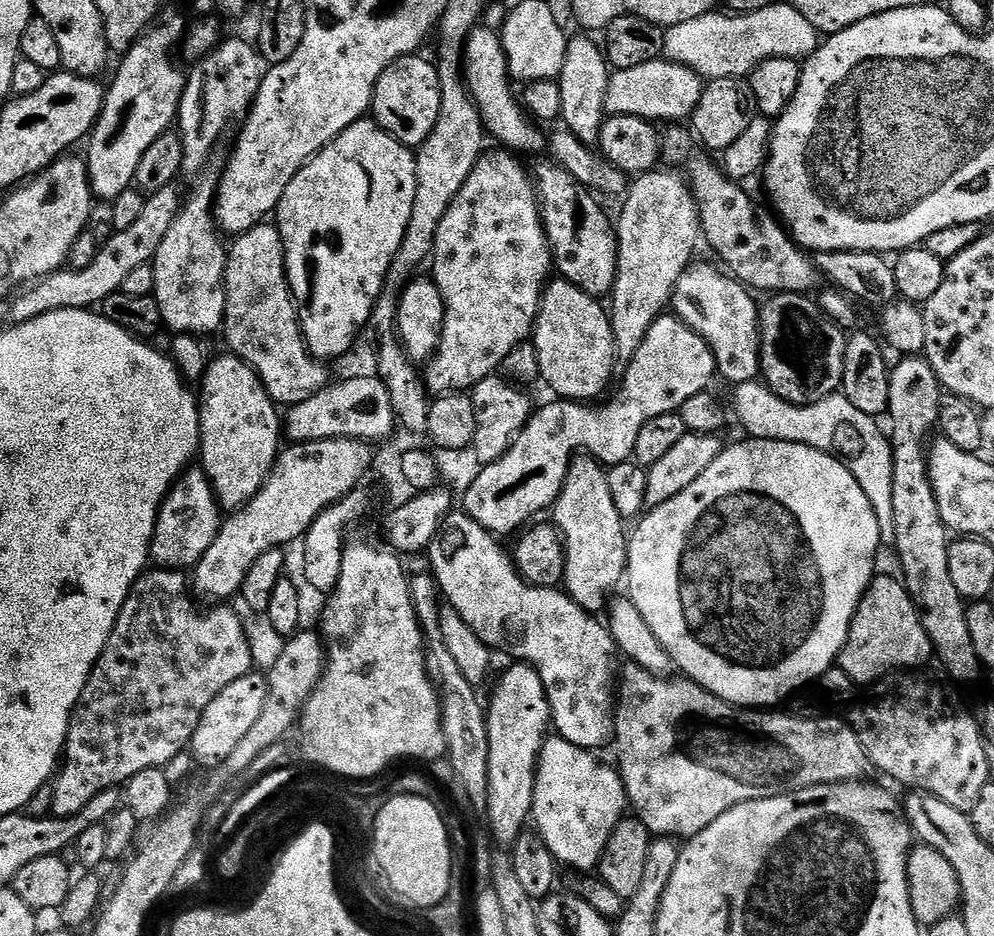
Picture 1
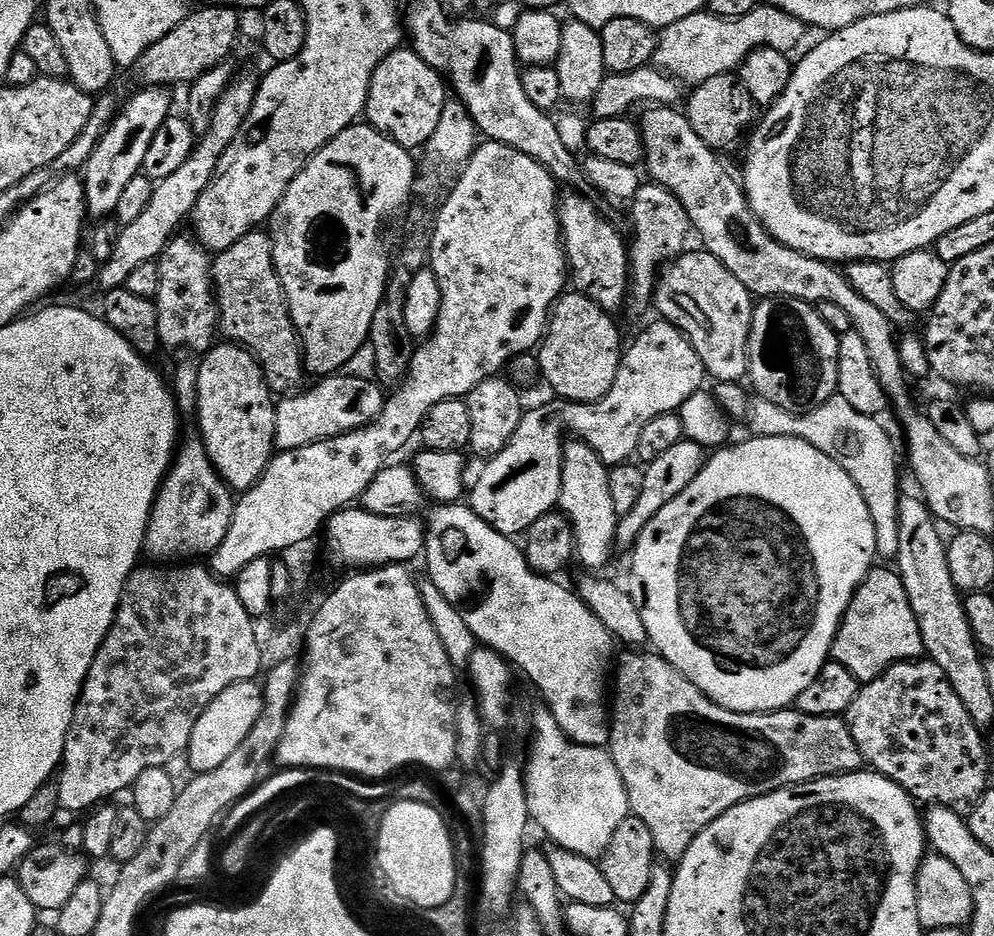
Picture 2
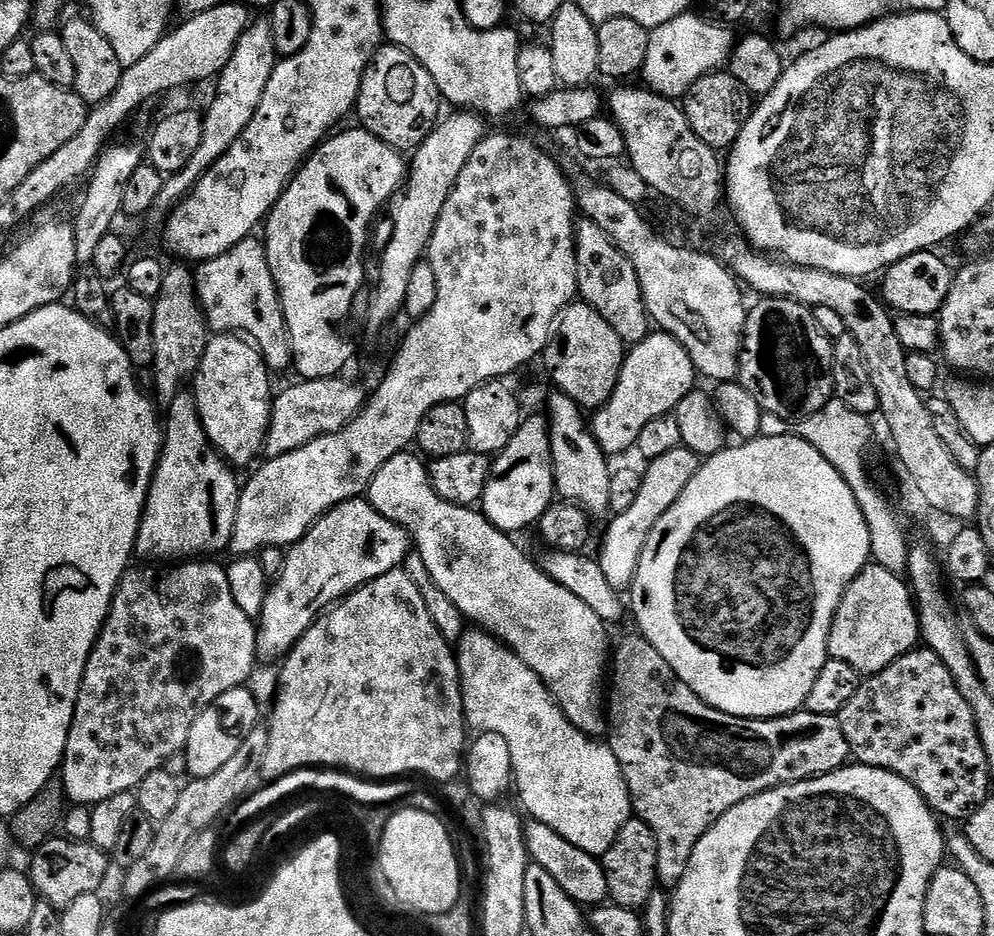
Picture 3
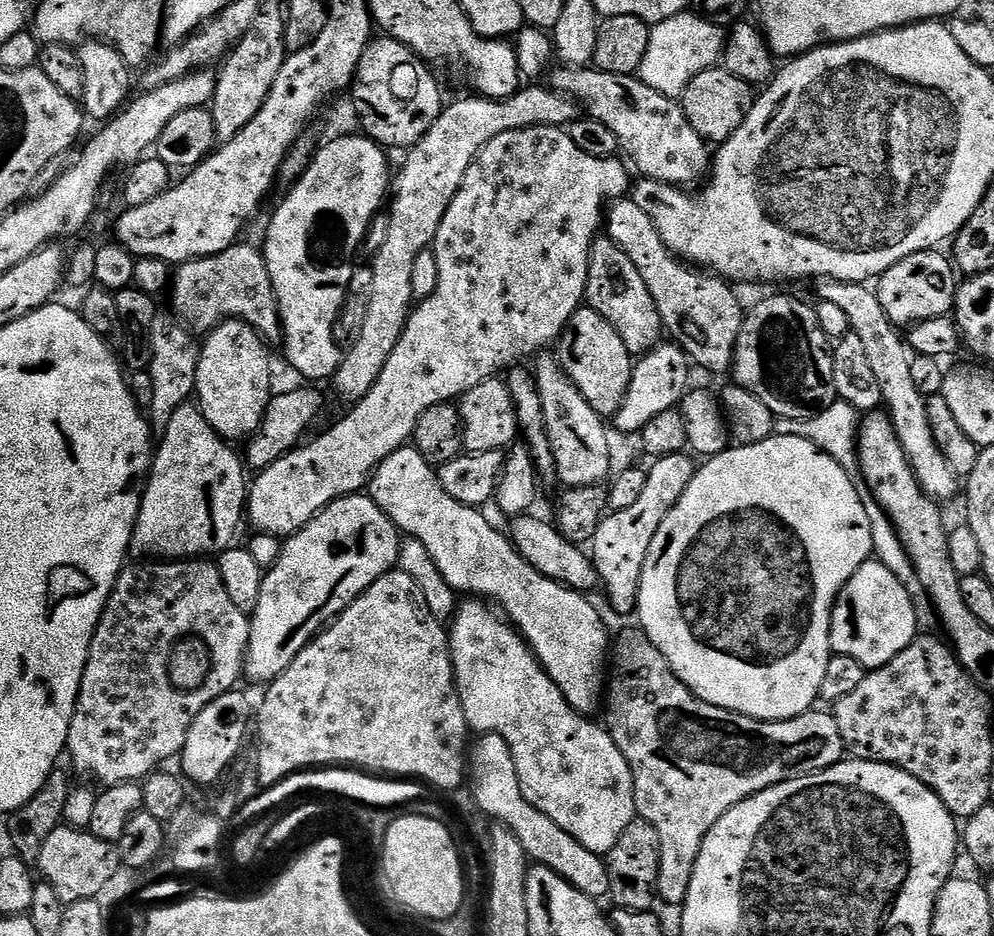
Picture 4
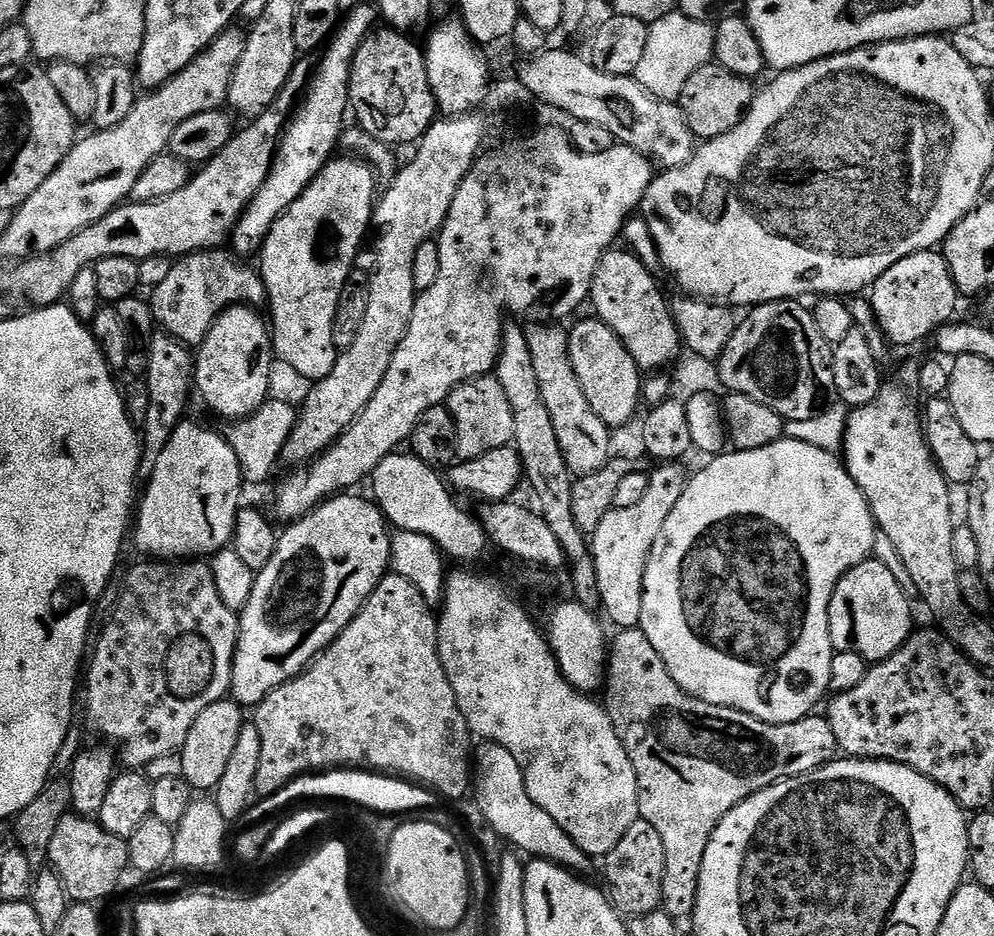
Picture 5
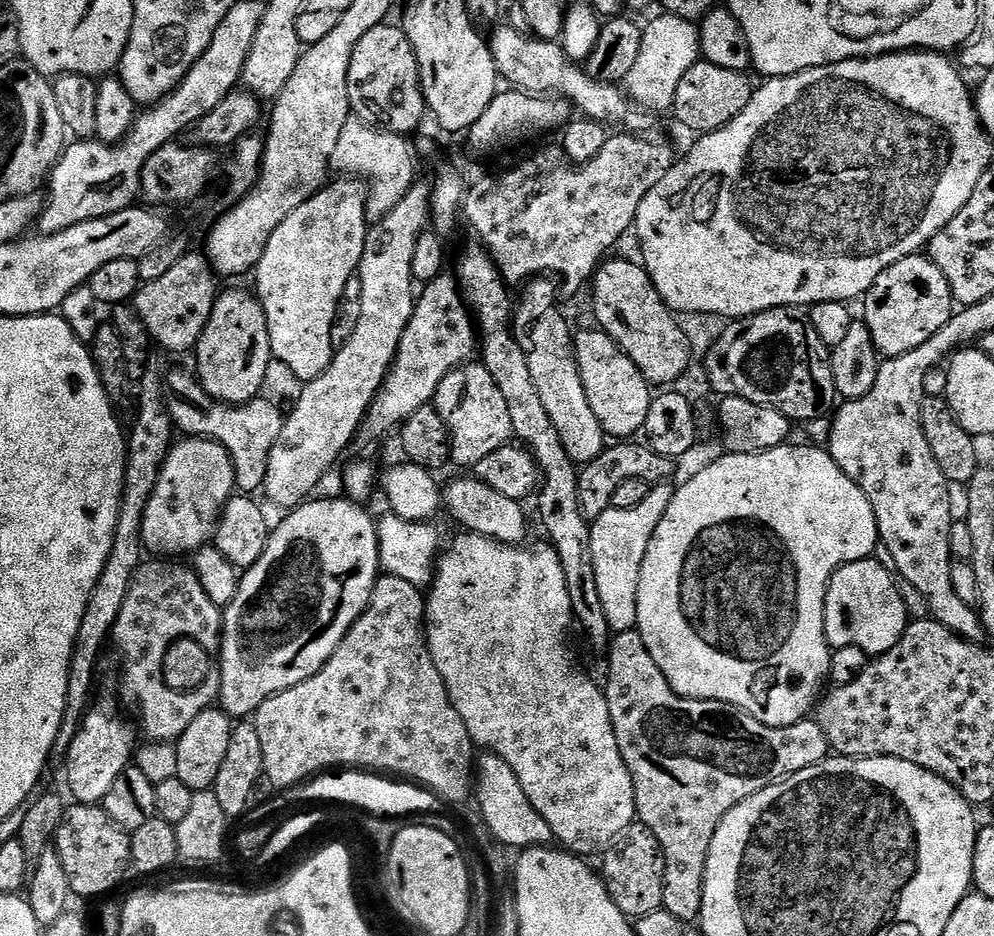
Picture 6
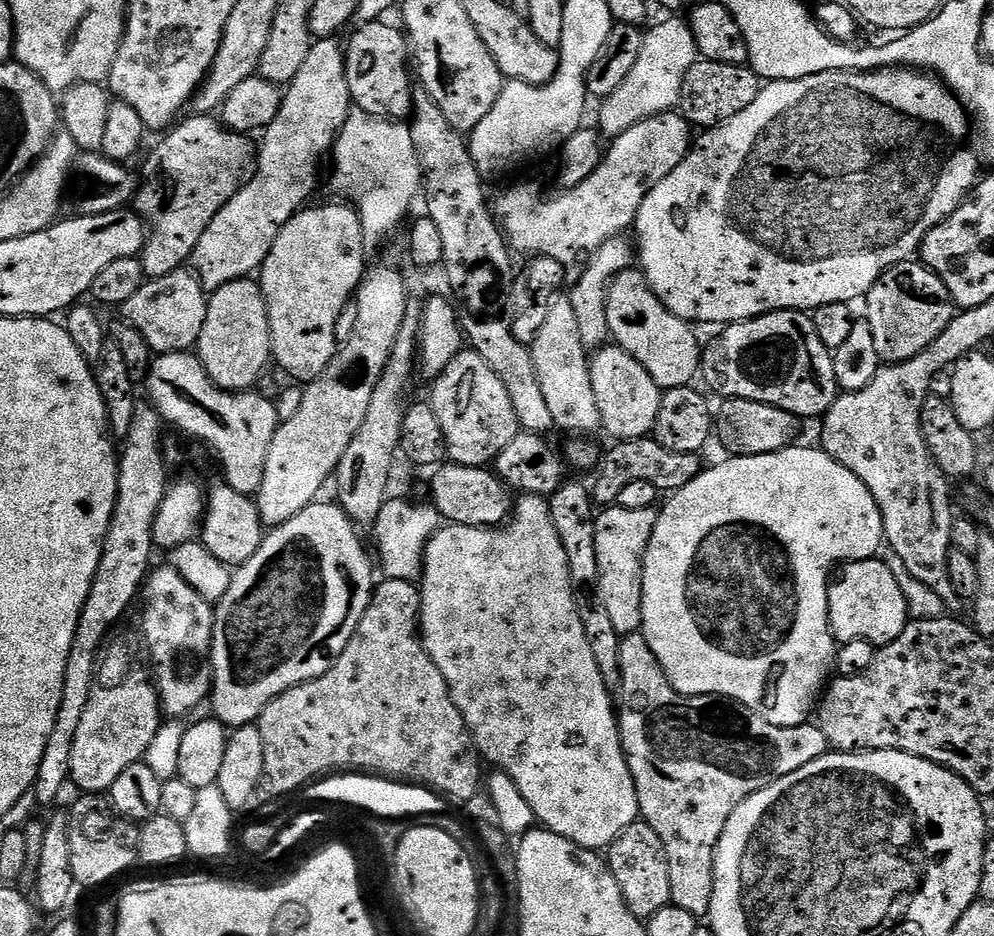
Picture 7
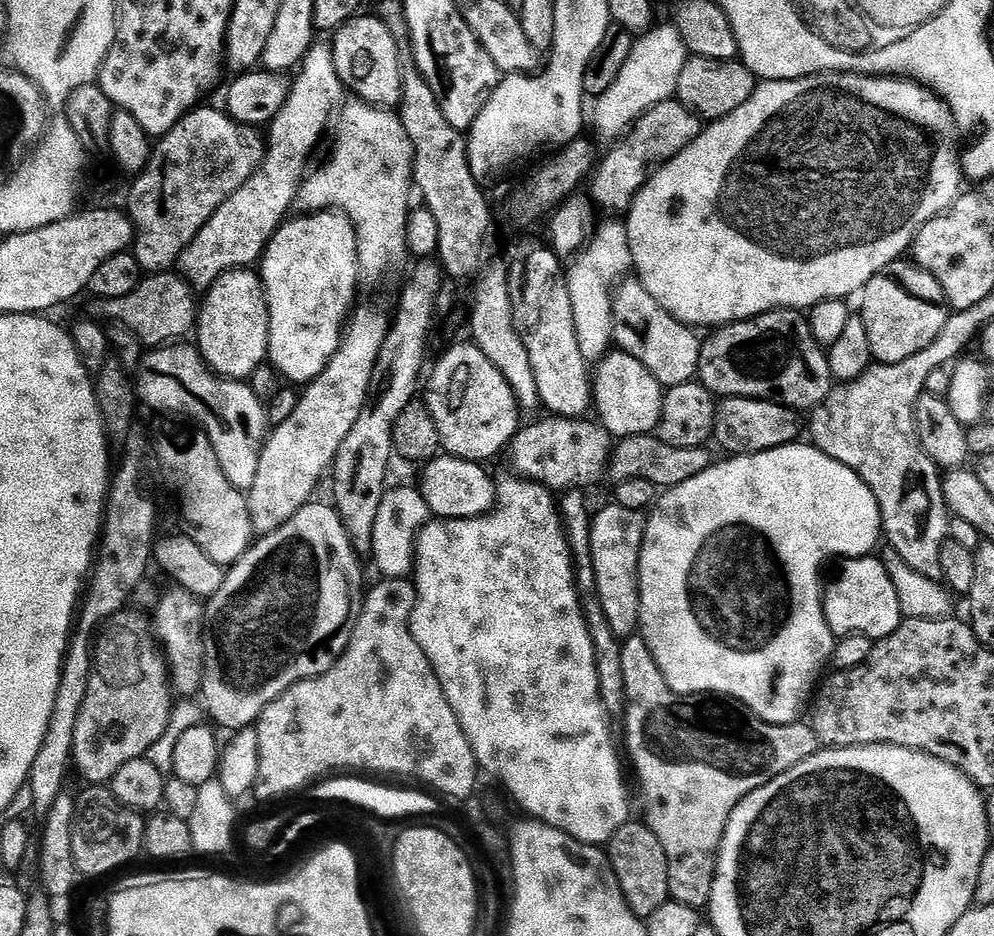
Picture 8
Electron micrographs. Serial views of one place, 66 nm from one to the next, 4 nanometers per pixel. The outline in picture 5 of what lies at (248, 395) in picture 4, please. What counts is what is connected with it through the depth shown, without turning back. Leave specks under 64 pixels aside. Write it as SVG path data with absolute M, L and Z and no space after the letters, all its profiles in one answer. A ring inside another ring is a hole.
M233 304L232 307L227 308L226 311L220 315L217 320L212 323L212 329L209 330L208 336L198 346L198 351L195 353L194 359L196 361L196 371L194 373L194 388L200 396L217 412L220 416L225 416L225 421L235 422L238 420L245 420L248 416L253 416L261 406L269 399L270 393L268 393L268 383L272 380L272 360L274 364L274 349L272 347L272 333L269 325L260 317L261 313L257 309L247 307L242 304Z

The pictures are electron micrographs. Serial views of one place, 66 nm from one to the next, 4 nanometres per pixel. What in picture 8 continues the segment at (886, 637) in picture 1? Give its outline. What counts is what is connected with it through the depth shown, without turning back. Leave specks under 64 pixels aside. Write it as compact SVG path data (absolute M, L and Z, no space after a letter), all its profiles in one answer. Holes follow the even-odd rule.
M869 554L844 558L837 564L840 565L829 580L827 577L822 588L824 617L833 636L865 636L875 642L894 634L902 622L902 613L898 590L894 590L894 582L890 582L883 559Z

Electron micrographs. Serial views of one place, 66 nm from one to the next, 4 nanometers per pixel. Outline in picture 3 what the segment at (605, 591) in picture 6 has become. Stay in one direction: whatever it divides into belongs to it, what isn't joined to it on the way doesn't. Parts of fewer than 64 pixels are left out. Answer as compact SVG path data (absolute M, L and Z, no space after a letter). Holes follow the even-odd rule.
M683 446L651 461L644 473L642 490L638 490L638 499L627 510L615 513L611 517L613 520L609 522L608 529L604 532L598 559L602 566L602 574L606 574L610 586L614 586L616 592L624 594L631 589L638 570L638 562L642 558L642 550L650 538L650 530L654 530L654 526L658 526L658 518L662 518L662 514L666 514L666 510L670 510L674 502L678 502L682 490L690 486L690 478L694 478L701 463L701 457L695 456L689 448Z

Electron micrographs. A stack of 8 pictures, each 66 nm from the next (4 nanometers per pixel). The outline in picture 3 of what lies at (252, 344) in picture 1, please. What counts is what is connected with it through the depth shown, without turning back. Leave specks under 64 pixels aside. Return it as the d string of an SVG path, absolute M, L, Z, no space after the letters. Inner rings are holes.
M249 238L238 242L238 246L226 254L203 261L195 269L194 275L196 298L213 333L239 334L255 342L264 353L269 373L277 374L293 367L286 314L282 310L280 291L270 270L263 239Z

